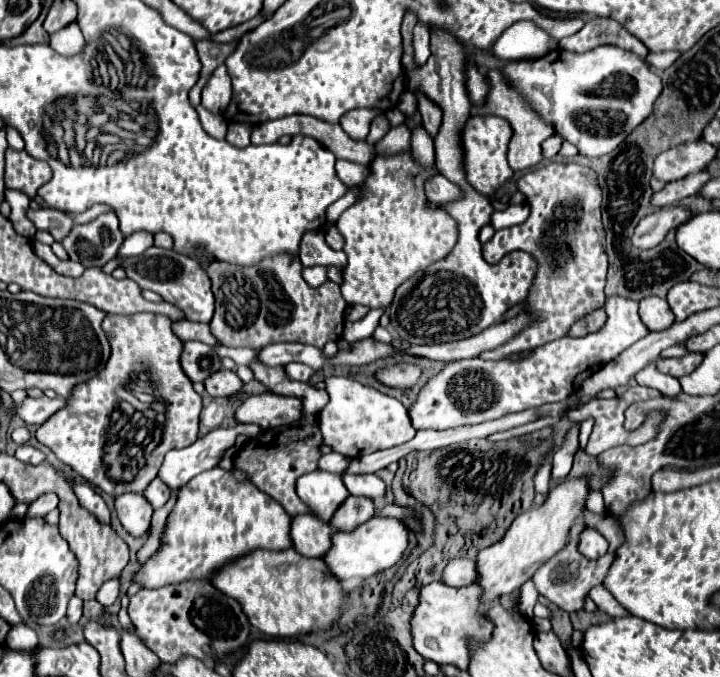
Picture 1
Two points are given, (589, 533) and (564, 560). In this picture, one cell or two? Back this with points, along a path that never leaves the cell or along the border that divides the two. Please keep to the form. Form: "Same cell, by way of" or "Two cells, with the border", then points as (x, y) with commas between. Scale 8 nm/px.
Two cells, with the border (587, 527), (580, 534), (579, 549), (581, 555), (584, 555), (586, 558), (589, 558), (590, 560), (597, 560), (598, 558), (605, 556), (607, 553)

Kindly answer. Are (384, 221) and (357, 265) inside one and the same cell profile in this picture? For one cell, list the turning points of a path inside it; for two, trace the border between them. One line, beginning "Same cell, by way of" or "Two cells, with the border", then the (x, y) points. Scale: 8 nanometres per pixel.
Same cell, by way of (373, 243), (365, 247), (360, 261)

